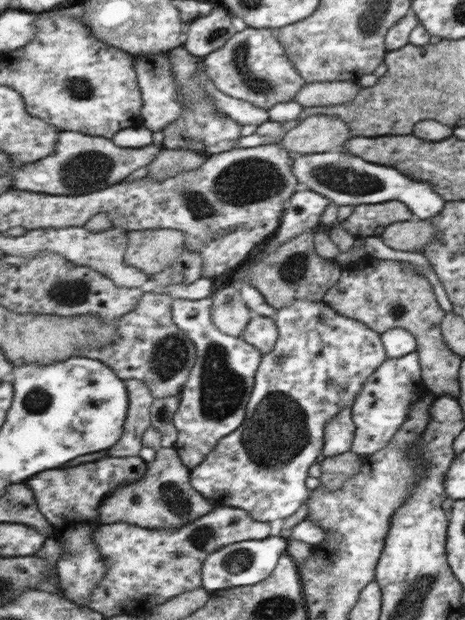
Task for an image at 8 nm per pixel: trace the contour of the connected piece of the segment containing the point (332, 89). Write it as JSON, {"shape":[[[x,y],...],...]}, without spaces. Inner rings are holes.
{"shape":[[[332,81],[304,83],[303,90],[295,98],[295,102],[303,108],[313,106],[343,106],[350,103],[363,87],[355,81]]]}

